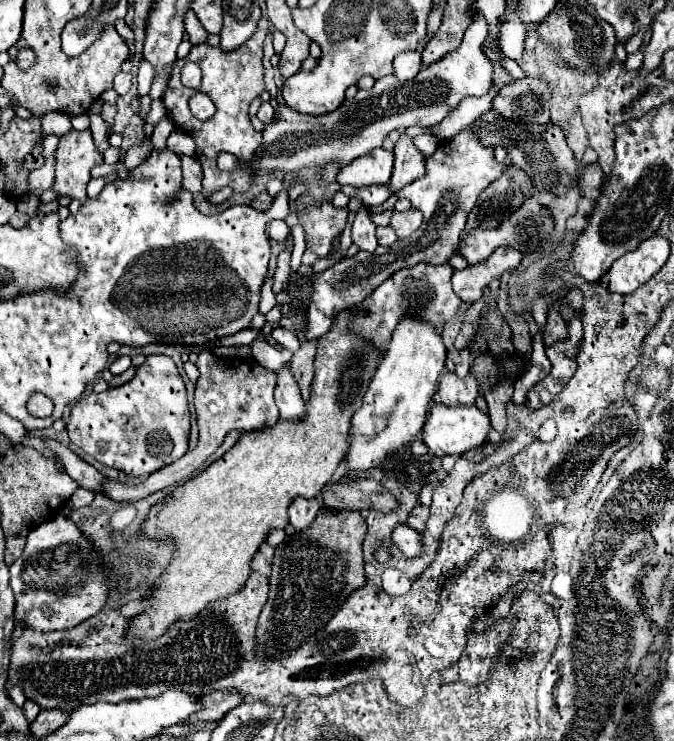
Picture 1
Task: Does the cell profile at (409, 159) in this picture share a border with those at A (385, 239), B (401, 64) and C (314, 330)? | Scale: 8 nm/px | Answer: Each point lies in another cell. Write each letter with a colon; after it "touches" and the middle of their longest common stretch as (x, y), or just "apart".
A: apart
B: apart
C: touches (417, 178)

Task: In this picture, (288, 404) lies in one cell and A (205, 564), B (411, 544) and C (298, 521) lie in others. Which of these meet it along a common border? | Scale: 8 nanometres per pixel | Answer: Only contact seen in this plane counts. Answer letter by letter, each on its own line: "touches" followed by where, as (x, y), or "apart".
A: touches (296, 421)
B: apart
C: apart

